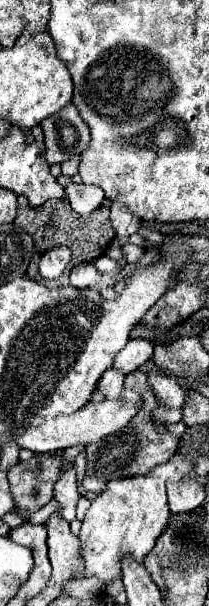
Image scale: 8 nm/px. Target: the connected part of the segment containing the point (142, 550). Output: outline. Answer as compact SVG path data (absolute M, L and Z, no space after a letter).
M175 452L169 462L159 464L149 470L145 476L131 476L131 478L117 478L107 482L107 488L91 502L91 508L85 514L81 526L81 544L83 544L83 560L85 570L77 572L75 578L95 576L103 586L109 580L121 576L121 560L125 554L143 562L145 554L151 552L155 540L165 530L167 520L171 516L167 506L165 484L179 482L193 470L193 460Z

